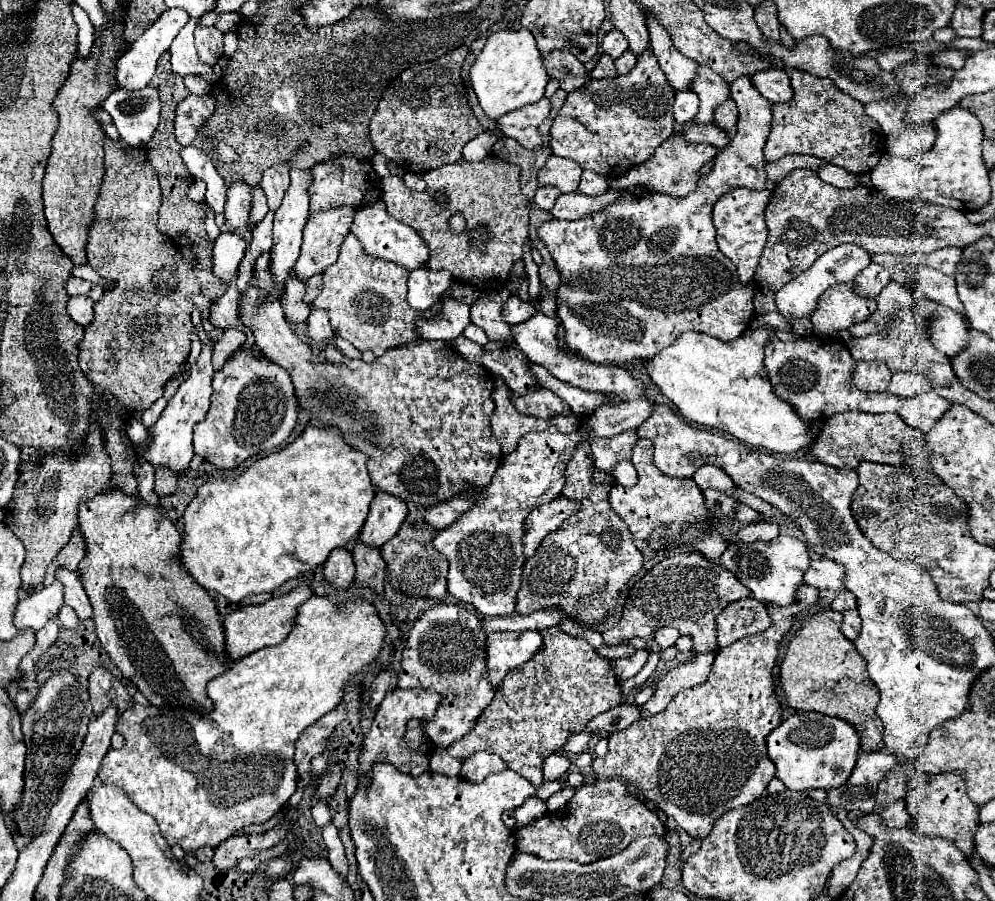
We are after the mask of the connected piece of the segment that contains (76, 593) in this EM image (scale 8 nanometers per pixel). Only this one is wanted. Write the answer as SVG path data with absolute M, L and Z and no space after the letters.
M57 569L57 579L61 579L65 585L65 605L73 607L79 619L89 619L93 609L91 609L89 597L87 597L81 581L77 579L77 573L67 571L67 569Z

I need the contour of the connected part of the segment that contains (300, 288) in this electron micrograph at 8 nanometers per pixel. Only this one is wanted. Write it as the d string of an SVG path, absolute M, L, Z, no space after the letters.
M287 277L285 279L285 295L281 299L281 307L283 307L283 315L285 321L291 327L299 327L307 321L309 317L309 305L303 303L303 295L305 295L305 283L303 281L295 281L295 277Z

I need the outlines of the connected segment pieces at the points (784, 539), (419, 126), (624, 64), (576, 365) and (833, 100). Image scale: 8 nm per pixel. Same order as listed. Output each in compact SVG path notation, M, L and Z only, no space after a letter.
M779 535L767 543L731 543L721 555L721 565L735 573L735 577L753 593L757 601L781 607L795 599L795 591L803 583L803 573L809 563L811 559L807 545L791 535Z
M457 47L439 59L415 63L409 69L405 69L403 73L399 73L399 77L395 77L387 85L387 89L383 91L383 97L379 99L377 111L369 123L369 139L377 153L387 155L387 159L395 161L407 173L425 173L425 171L459 161L461 149L465 147L465 143L469 143L477 135L485 133L485 129L479 125L479 121L475 119L475 115L465 99L461 65L467 57L467 51L469 51L467 47Z
M627 49L619 59L615 59L617 73L621 73L621 75L629 73L629 71L635 67L635 63L637 63L637 55L635 55L631 49Z
M537 311L535 317L531 317L531 321L525 321L523 325L513 325L513 333L515 333L517 347L523 349L523 353L527 353L527 359L531 363L537 363L537 365L545 367L559 381L565 381L565 383L569 383L573 387L583 389L583 391L611 395L605 401L609 405L623 403L623 401L633 401L633 399L647 399L645 385L639 379L631 377L623 367L595 365L591 361L585 361L585 359L577 357L575 353L571 353L567 349L561 349L559 341L557 341L557 323L555 323L555 319L543 315L541 311Z
M791 71L791 87L793 87L791 101L771 105L773 119L765 143L765 161L777 161L791 153L803 153L819 157L837 167L843 167L845 171L855 175L869 173L871 169L875 169L875 165L883 157L883 131L871 117L863 113L863 105L859 101L847 97L845 93L839 93L839 89L835 89L835 83L831 83L831 79L819 79L805 71Z

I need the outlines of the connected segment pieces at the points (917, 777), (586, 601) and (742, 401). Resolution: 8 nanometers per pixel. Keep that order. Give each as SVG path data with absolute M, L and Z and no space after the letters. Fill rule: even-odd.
M915 771L907 781L907 813L913 821L913 831L927 837L951 839L957 849L971 857L975 851L975 831L979 825L979 807L969 799L965 791L965 773L947 771L941 775L927 775Z
M585 441L579 445L579 449L575 449L575 457L571 459L571 465L567 465L565 487L561 495L575 499L579 509L575 515L567 517L561 527L549 533L533 559L525 563L515 607L519 615L531 615L539 609L559 609L575 623L603 623L607 617L613 617L619 593L625 583L631 581L643 567L643 555L635 547L631 531L607 501L611 485L593 483L589 477L589 471L594 468L594 462L589 456L591 447Z
M761 327L743 333L735 341L723 343L709 335L687 331L681 333L669 347L661 349L655 357L647 359L645 369L663 395L667 395L679 407L681 415L691 423L719 429L759 449L795 453L807 449L813 443L811 435L815 435L819 427L813 421L801 421L787 403L779 401L769 391L771 383L767 381L767 373L761 363L761 345L765 345L773 335L785 342L802 338L784 330ZM751 385L761 385L765 393L757 391L757 395L753 395Z

